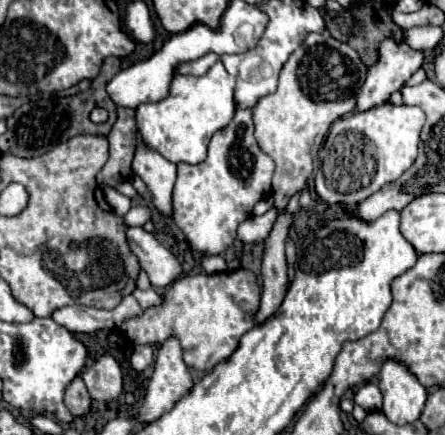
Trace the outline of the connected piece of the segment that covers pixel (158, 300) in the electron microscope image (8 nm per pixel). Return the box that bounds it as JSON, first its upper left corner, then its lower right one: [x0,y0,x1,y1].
[134,289,163,309]

